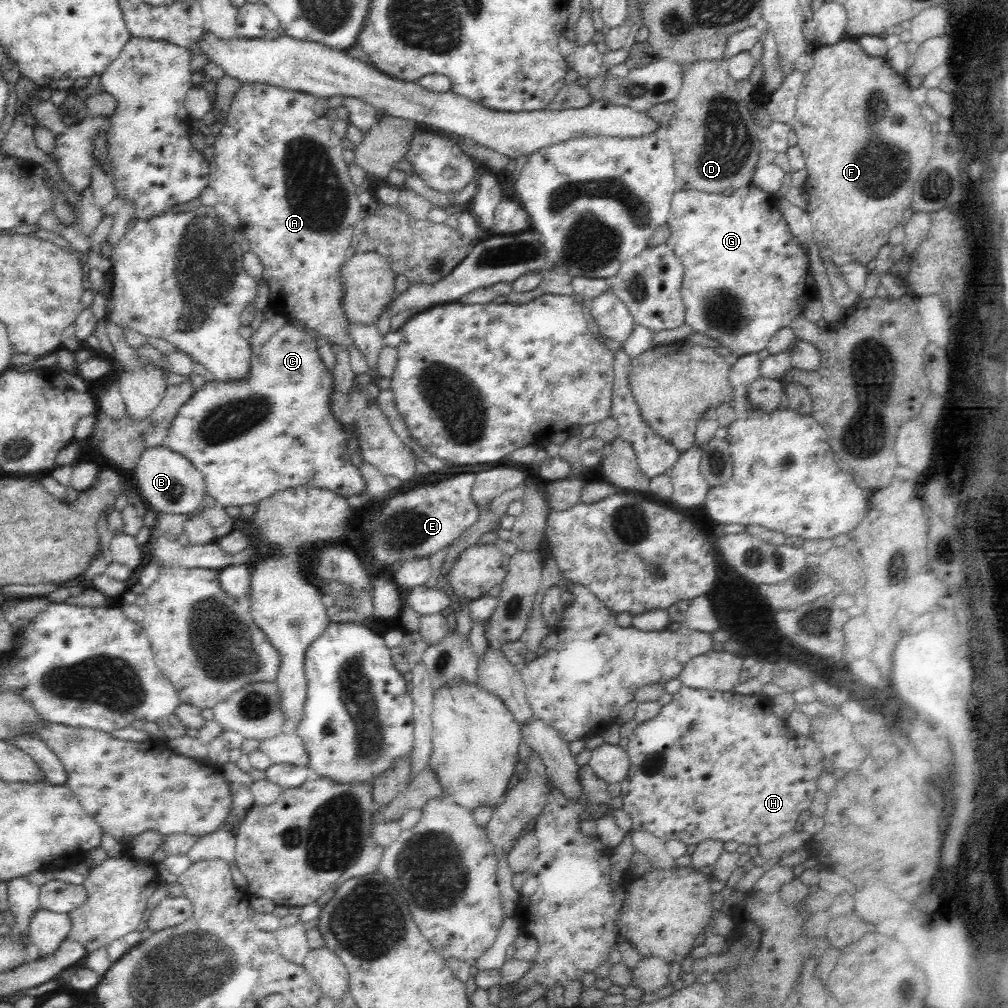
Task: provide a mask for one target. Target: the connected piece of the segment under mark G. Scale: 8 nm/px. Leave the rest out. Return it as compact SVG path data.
M752 184L740 187L729 196L725 196L722 193L714 194L699 190L677 190L671 200L671 209L667 220L671 233L667 243L681 260L682 265L684 265L682 301L686 306L685 323L692 328L694 333L700 333L718 340L722 347L729 348L736 357L767 349L770 340L774 338L774 334L778 330L782 330L782 328L790 327L792 319L803 313L806 305L817 296L815 283L811 278L808 253L806 253L806 249L798 243L797 238L791 233L788 223L778 210L777 201L778 199L774 194L758 189Z

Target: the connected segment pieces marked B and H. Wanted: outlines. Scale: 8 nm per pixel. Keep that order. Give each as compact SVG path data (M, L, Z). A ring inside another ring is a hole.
M150 446L142 450L134 466L135 488L148 508L155 513L182 514L196 512L207 494L204 475L179 452L165 446Z
M681 687L672 695L670 703L664 705L660 712L652 719L639 724L629 736L630 772L626 780L620 782L623 810L632 818L632 830L646 831L658 836L662 842L667 840L681 840L687 845L698 844L703 840L720 840L723 843L734 841L747 847L768 844L773 840L795 830L801 813L810 810L812 801L818 789L818 778L826 772L823 759L826 758L820 747L814 743L811 734L798 734L788 726L786 720L781 720L772 711L771 697L762 692L754 695L742 695L733 691L711 691Z

